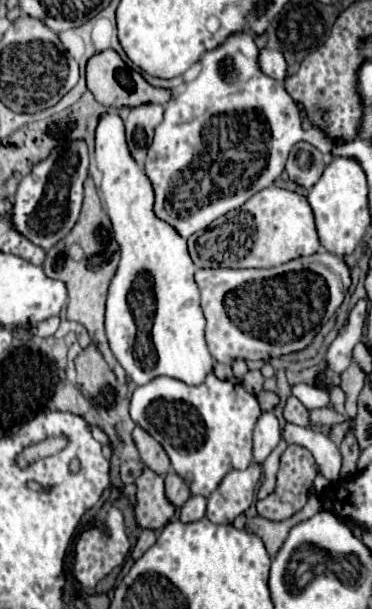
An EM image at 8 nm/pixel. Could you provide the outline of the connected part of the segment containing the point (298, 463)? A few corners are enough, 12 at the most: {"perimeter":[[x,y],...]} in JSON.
{"perimeter":[[288,446],[276,490],[258,500],[262,518],[280,522],[308,500],[316,476],[312,454]]}

